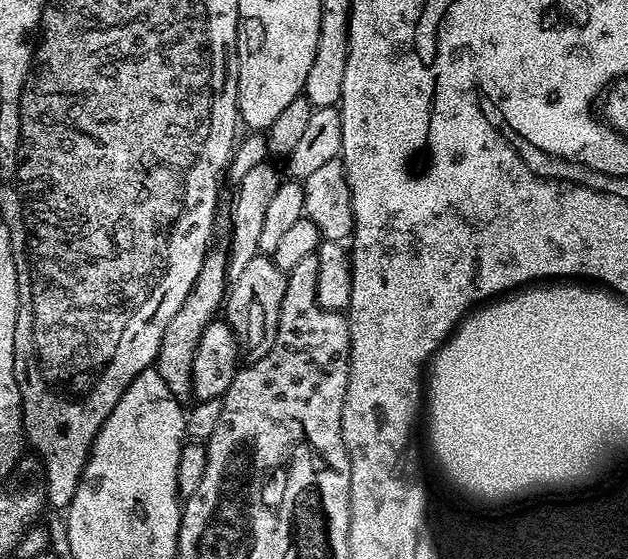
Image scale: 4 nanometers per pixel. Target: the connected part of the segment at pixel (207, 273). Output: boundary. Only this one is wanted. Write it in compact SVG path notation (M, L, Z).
M211 248L207 253L204 263L200 267L200 275L196 275L196 283L184 299L180 311L172 315L172 323L164 331L164 339L160 343L156 368L160 379L168 383L168 391L180 399L189 398L192 393L192 375L194 374L194 360L196 359L196 347L200 343L200 335L204 335L204 327L208 327L211 321L219 316L223 308L228 292L228 278L226 267L228 253L225 248Z

